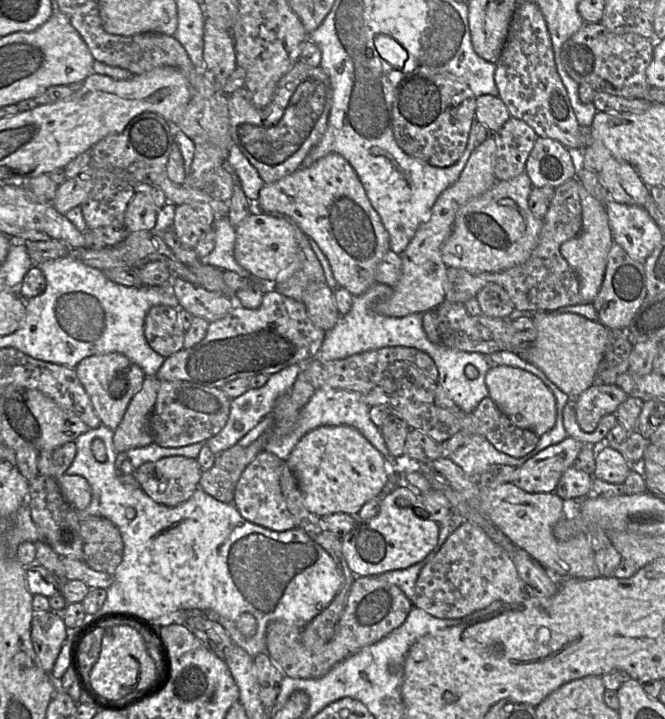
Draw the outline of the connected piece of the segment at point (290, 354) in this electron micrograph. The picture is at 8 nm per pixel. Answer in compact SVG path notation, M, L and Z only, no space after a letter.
M268 289L257 309L245 309L235 305L223 318L209 323L205 337L191 348L183 348L165 359L155 377L159 381L184 381L198 386L221 388L238 378L272 375L293 364L304 364L316 358L326 332L310 319L302 301L286 297Z

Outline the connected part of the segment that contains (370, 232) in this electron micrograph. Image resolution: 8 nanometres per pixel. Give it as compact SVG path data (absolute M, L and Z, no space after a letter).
M330 153L307 168L299 168L276 182L265 184L257 202L252 204L263 213L287 217L308 238L315 240L327 257L338 286L347 289L352 296L363 294L376 283L378 264L390 250L389 234L372 207L357 174L343 156Z

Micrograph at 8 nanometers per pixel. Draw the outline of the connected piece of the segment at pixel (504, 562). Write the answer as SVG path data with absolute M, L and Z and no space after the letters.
M464 520L420 571L414 606L436 618L454 619L481 611L495 601L518 604L527 597L525 584L507 552L479 526Z

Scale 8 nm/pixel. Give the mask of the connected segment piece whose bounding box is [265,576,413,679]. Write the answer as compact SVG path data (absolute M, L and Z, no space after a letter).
M377 576L355 577L345 609L331 640L319 653L308 651L301 642L301 627L283 620L268 624L266 630L266 652L281 669L284 676L299 679L318 679L325 676L335 665L372 645L406 620L413 604L403 591Z

